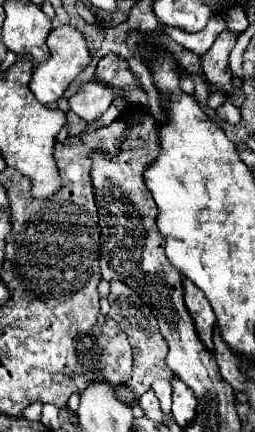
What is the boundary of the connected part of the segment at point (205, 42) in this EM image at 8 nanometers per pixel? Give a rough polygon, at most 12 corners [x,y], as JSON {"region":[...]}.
{"region":[[213,16],[197,34],[165,28],[183,48],[203,56],[223,30],[225,20]]}

